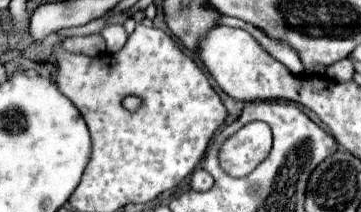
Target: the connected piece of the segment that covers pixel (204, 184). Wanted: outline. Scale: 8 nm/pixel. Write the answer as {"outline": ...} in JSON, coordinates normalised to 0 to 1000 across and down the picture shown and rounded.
{"outline":[[[565,797],[537,807],[532,854],[526,854],[526,873],[532,873],[537,901],[576,901],[576,892],[587,882],[587,863],[593,863],[593,844],[582,835],[582,816],[571,816]]]}

